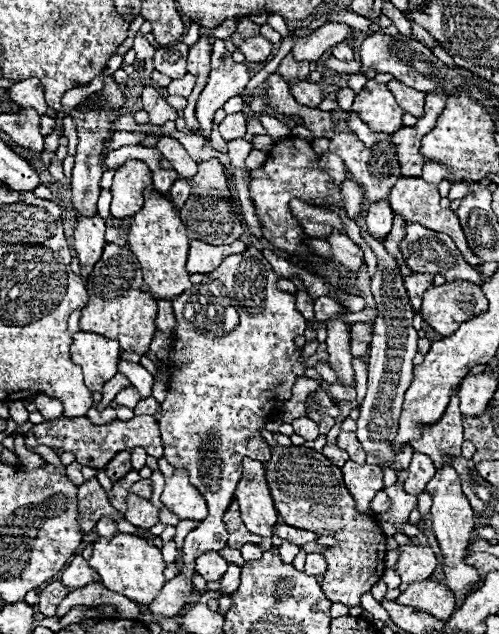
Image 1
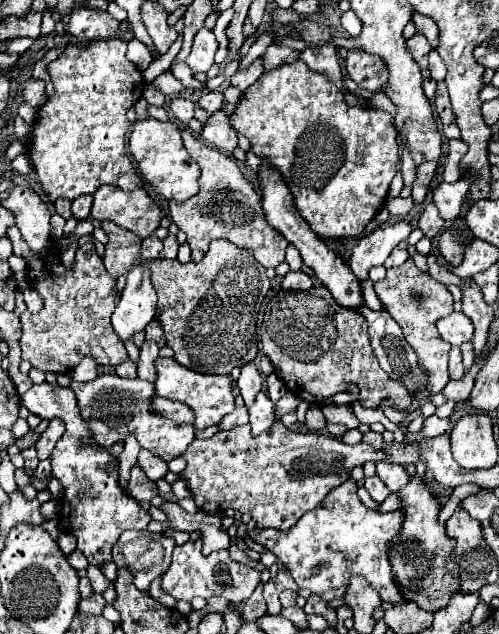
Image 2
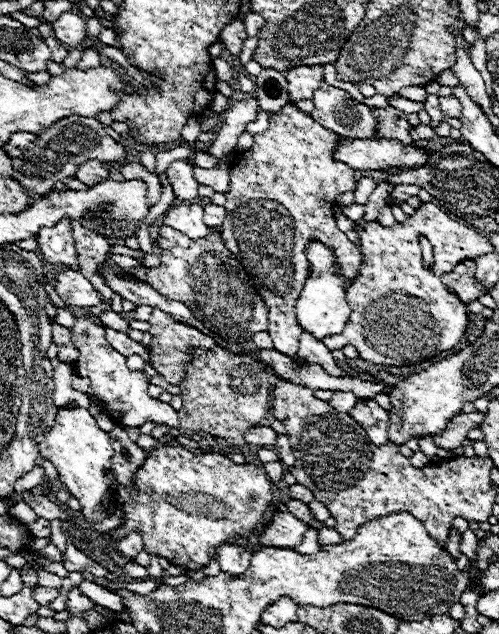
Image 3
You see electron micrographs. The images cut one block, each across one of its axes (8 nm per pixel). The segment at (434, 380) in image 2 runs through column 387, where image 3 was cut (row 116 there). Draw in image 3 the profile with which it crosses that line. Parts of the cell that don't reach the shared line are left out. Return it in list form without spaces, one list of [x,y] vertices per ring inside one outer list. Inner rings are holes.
[[[288,104],[280,110],[280,114],[270,118],[270,128],[262,134],[254,134],[254,146],[246,152],[236,154],[234,162],[230,164],[230,190],[226,192],[226,206],[228,216],[220,226],[220,234],[224,236],[226,248],[244,264],[248,276],[252,276],[252,284],[256,284],[256,292],[264,304],[268,304],[268,334],[274,342],[274,350],[284,352],[288,356],[298,354],[298,340],[302,328],[296,322],[296,300],[304,288],[304,282],[310,274],[310,262],[306,258],[306,248],[312,240],[320,240],[332,248],[338,256],[338,276],[342,280],[352,280],[358,270],[362,268],[362,254],[354,242],[346,238],[342,230],[338,230],[334,222],[334,206],[336,198],[342,192],[354,190],[354,170],[346,164],[340,164],[332,158],[338,134],[332,130],[322,128],[318,122],[312,120],[310,114],[304,114],[294,104]]]

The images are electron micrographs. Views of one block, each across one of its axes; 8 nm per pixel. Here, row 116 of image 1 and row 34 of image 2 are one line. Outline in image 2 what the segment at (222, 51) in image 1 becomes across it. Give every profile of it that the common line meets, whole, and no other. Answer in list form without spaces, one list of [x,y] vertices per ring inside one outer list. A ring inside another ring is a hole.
[[[202,28],[192,44],[192,52],[186,58],[186,64],[192,68],[192,72],[208,72],[214,64],[214,54],[218,50],[218,42],[212,30]]]

